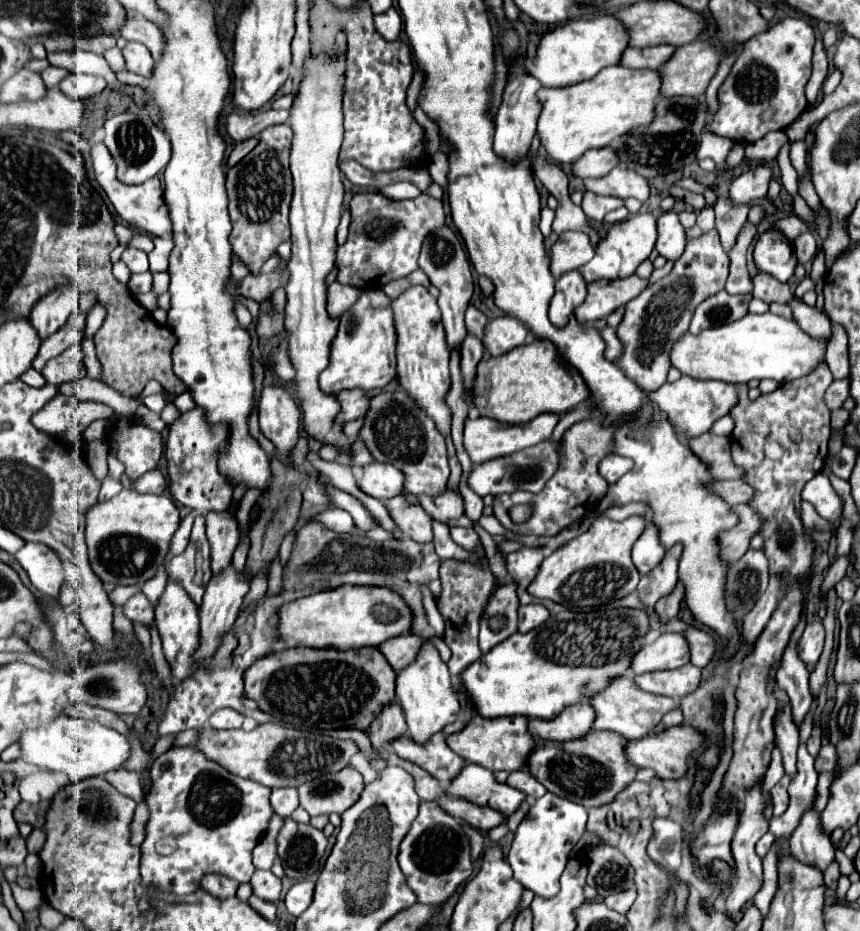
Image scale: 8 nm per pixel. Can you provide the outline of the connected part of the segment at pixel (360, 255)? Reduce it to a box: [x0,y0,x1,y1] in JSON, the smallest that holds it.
[337,192,445,290]

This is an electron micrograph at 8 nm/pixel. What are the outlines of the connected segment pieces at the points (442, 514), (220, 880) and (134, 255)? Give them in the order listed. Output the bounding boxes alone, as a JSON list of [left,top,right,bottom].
[[419,490,463,522],[203,874,239,898],[121,248,149,272]]

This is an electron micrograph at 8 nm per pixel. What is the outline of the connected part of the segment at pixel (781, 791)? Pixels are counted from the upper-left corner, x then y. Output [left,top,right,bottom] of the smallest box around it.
[771,774,791,816]

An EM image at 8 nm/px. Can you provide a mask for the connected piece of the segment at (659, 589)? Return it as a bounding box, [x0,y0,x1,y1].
[637,544,681,608]

